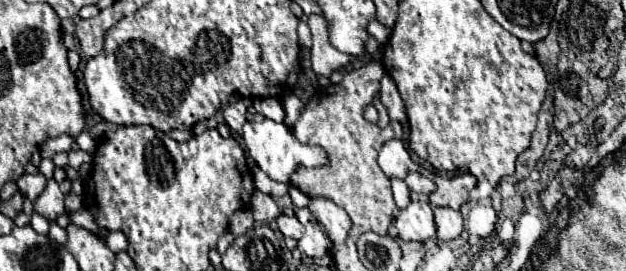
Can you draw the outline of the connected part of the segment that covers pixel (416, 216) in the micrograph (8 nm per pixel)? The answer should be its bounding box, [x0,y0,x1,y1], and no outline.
[394,201,436,241]

